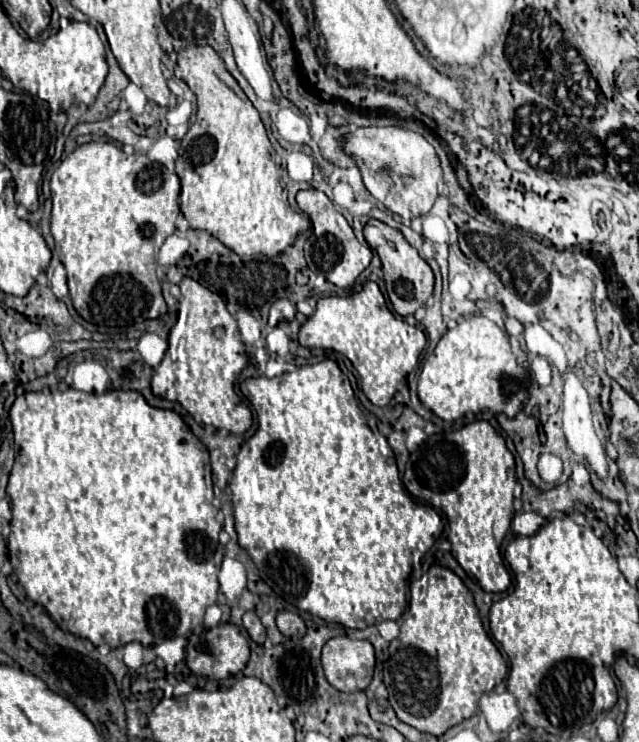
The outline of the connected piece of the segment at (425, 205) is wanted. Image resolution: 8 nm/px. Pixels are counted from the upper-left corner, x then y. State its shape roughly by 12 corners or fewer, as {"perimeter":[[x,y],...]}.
{"perimeter":[[357,128],[345,150],[403,220],[435,204],[435,148],[403,128]]}

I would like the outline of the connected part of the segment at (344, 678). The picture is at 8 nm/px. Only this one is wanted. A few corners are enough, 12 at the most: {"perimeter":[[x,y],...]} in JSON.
{"perimeter":[[335,636],[321,664],[339,692],[365,690],[375,668],[369,640]]}

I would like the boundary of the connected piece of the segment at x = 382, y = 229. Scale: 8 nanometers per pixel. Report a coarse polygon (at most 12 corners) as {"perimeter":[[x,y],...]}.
{"perimeter":[[369,220],[387,296],[409,316],[433,294],[431,266],[405,236]]}

